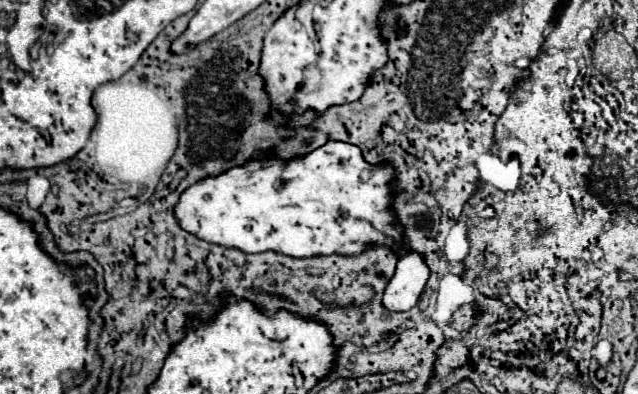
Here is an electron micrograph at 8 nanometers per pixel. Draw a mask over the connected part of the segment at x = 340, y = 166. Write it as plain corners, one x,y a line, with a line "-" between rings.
328,140
324,146
304,154
292,156
290,160
282,160
274,156
272,150
262,158
250,158
240,166
234,166
218,176
208,176
188,186
178,204
174,206
174,216
180,228
204,242
220,244
226,248
238,248
248,254
258,252
276,252
292,258
312,258
312,256
358,256
366,252
370,246
388,246
394,254
398,254
396,272
390,278
384,292
384,306
394,312
404,312
416,306
428,278
430,268
420,252
406,250
402,244
404,226
400,224
392,204
396,192
390,184
394,184
394,174
384,174
380,166
368,166
362,156
362,150
348,142

